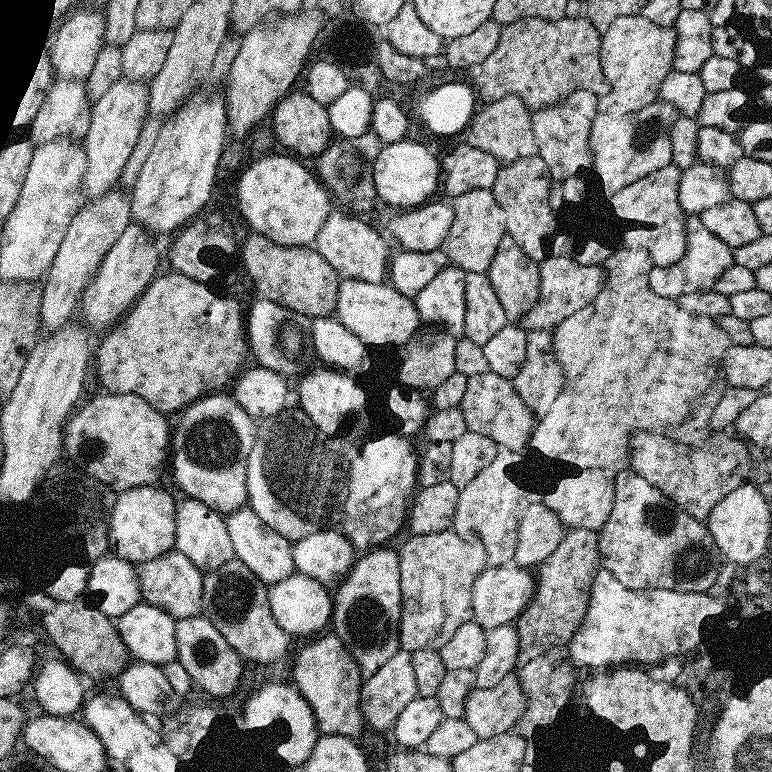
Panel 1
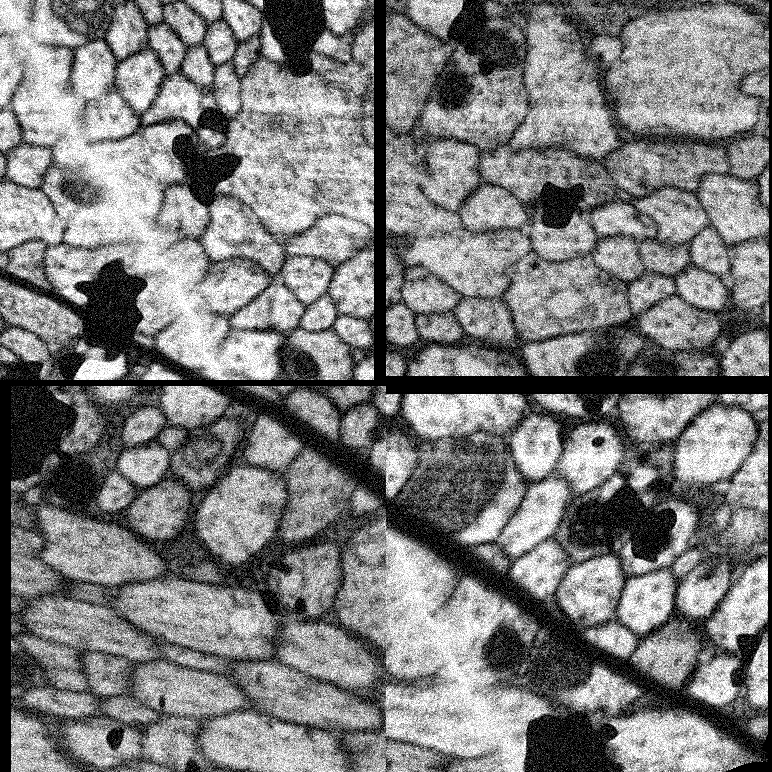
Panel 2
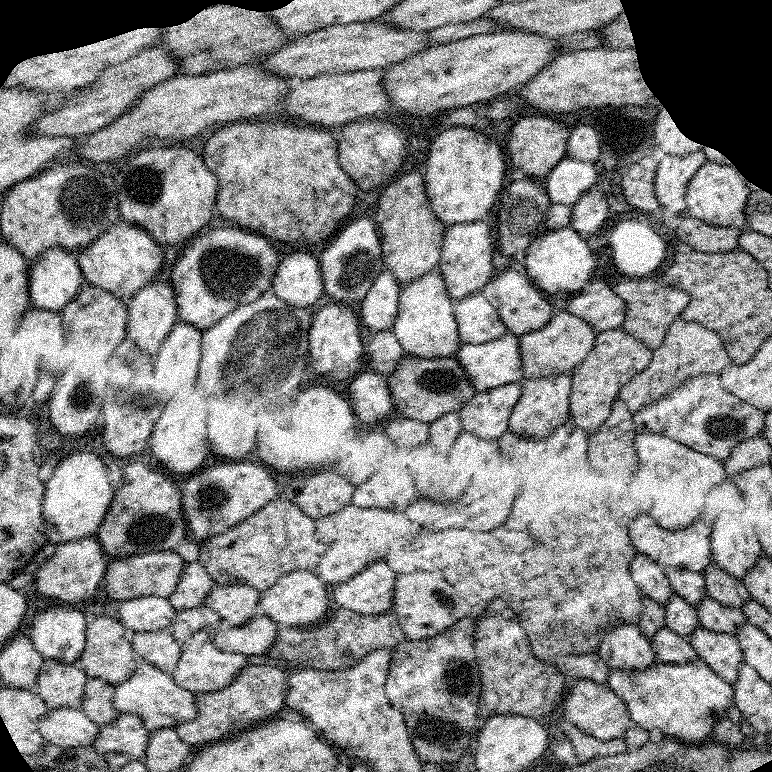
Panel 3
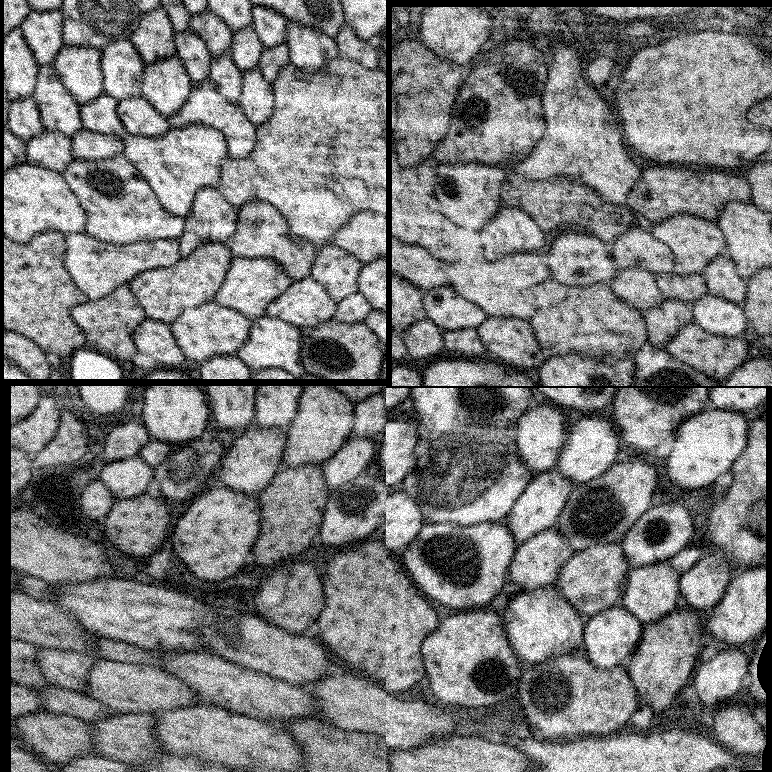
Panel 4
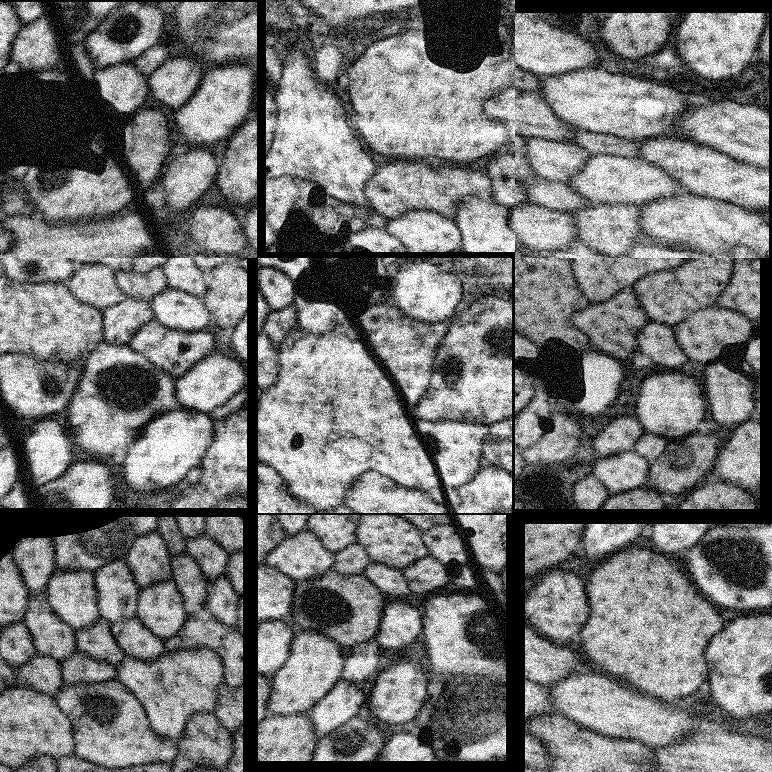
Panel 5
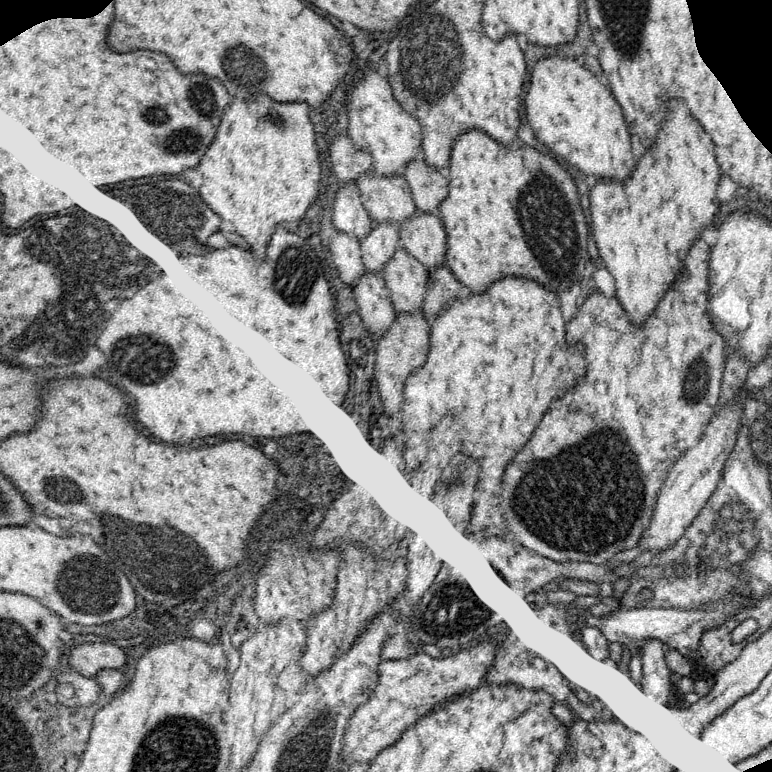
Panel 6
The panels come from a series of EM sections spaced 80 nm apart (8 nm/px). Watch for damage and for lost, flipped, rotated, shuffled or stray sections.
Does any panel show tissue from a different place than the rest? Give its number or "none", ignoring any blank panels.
6

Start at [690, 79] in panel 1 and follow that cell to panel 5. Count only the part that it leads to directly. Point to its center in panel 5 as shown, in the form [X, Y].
[43, 673]

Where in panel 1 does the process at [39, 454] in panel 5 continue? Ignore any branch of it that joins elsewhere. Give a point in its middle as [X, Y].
[300, 606]

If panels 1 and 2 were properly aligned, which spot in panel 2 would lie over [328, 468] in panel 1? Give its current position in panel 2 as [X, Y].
[452, 459]

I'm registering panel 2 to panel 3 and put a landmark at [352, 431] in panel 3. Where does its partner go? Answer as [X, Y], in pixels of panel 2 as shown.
[408, 363]

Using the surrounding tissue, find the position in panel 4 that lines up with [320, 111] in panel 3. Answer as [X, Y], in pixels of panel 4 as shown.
[318, 653]

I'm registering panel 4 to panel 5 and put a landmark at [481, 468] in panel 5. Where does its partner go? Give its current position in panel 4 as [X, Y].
[501, 214]

